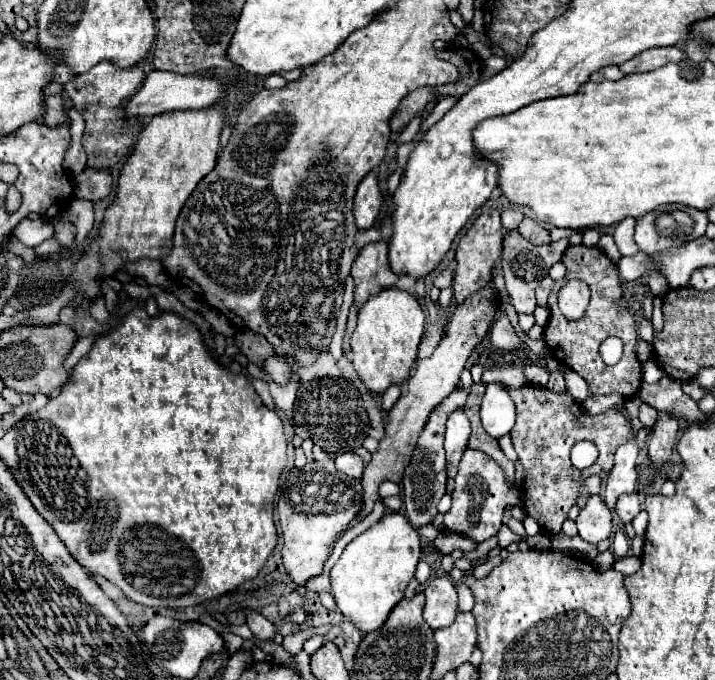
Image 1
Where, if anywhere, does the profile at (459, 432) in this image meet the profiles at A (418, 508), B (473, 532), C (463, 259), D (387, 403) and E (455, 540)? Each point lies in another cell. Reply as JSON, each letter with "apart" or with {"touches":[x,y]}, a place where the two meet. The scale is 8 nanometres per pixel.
{"A":{"touches":[443,440]},"B":{"touches":[459,461]},"C":"apart","D":"apart","E":"apart"}

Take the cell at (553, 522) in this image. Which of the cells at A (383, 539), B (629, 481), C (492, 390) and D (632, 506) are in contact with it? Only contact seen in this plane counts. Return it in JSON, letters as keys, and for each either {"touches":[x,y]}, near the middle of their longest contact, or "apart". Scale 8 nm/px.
{"A":"apart","B":{"touches":[616,450]},"C":{"touches":[515,408]},"D":"apart"}

